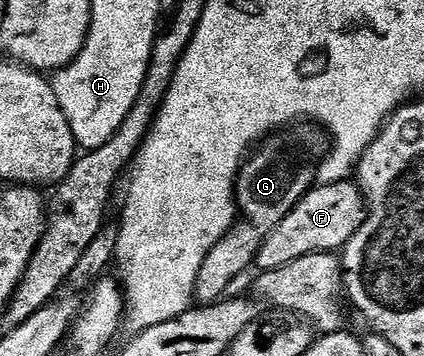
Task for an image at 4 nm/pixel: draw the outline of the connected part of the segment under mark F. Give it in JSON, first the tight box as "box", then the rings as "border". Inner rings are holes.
{"box":[255,181,366,271],"border":[[[352,181],[326,183],[309,189],[304,196],[274,225],[274,229],[262,241],[262,249],[258,249],[255,266],[260,271],[282,269],[282,265],[290,265],[290,261],[298,261],[298,257],[306,257],[314,253],[339,252],[358,233],[364,223],[366,200],[357,184]]]}

